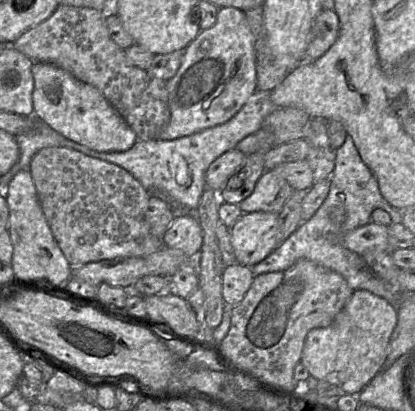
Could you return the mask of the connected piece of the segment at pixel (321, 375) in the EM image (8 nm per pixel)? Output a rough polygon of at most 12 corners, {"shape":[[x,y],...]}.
{"shape":[[354,290],[300,363],[358,393],[385,367],[397,309]]}

